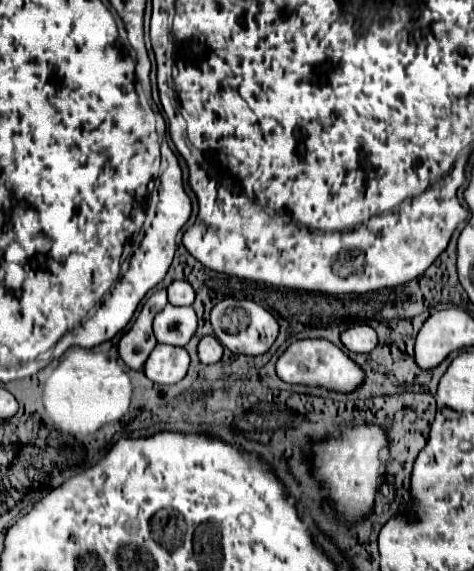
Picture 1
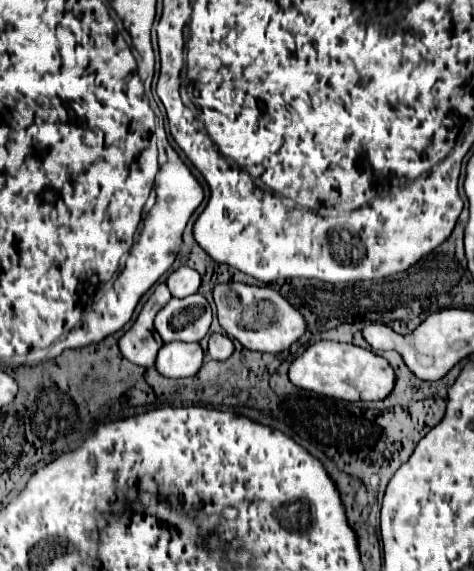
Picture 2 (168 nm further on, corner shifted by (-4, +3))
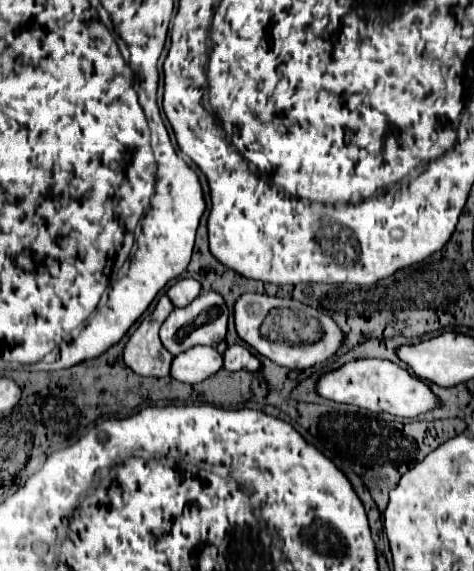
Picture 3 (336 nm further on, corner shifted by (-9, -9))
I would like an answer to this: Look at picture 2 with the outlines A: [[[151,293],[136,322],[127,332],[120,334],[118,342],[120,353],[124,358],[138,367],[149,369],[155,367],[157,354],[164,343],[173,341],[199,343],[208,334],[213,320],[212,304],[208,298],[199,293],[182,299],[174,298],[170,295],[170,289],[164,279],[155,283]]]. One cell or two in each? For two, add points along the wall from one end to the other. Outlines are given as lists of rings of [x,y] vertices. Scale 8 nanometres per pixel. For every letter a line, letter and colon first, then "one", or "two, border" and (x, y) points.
A: two, border (173, 297), (154, 316), (154, 329), (164, 342)

